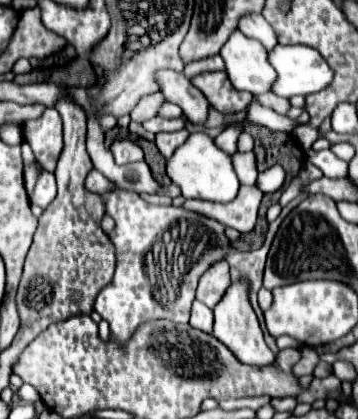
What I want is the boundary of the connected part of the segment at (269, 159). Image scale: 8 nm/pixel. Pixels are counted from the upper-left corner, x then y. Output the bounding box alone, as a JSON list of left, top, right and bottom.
[244,124,304,190]

